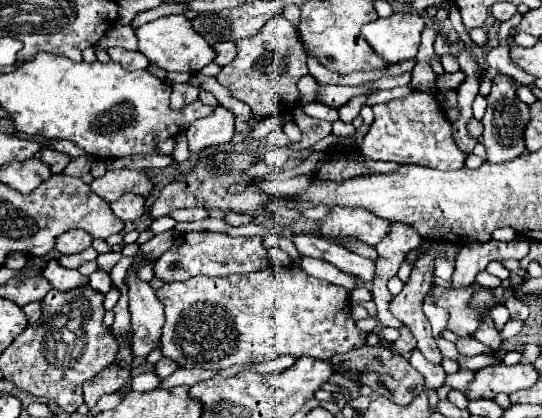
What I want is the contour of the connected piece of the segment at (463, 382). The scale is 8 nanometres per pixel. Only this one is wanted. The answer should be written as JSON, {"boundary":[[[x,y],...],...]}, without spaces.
{"boundary":[[[458,370],[456,374],[450,374],[450,376],[446,378],[446,382],[448,382],[452,388],[464,392],[466,386],[472,382],[472,378],[474,378],[474,372],[472,372],[472,370]]]}

